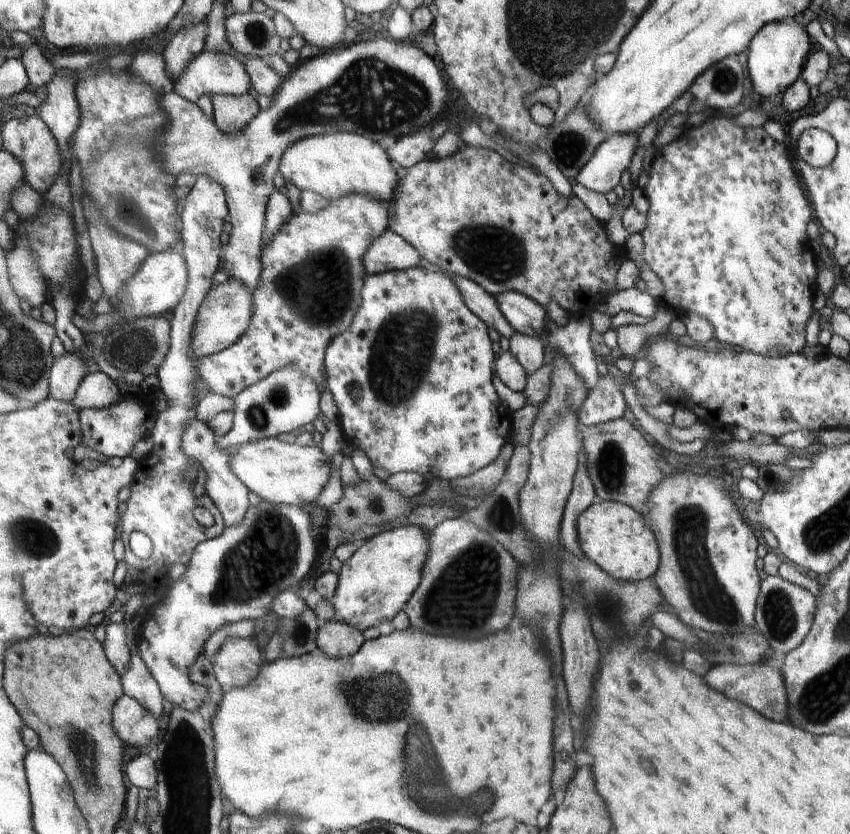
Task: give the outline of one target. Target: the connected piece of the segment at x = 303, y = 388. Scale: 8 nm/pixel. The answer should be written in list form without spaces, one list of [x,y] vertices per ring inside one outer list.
[[[296,368],[275,370],[270,376],[248,386],[234,399],[232,432],[219,440],[222,448],[240,446],[255,440],[276,437],[282,432],[292,432],[299,426],[314,422],[320,416],[320,389],[308,374],[300,374]]]

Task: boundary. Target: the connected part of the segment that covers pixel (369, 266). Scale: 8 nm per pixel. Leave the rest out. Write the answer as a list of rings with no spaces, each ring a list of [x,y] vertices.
[[[388,229],[368,249],[363,261],[367,275],[416,268],[423,264],[415,247],[395,231]]]

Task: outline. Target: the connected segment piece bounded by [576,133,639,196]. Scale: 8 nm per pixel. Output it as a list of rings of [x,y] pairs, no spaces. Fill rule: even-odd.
[[[618,133],[607,136],[577,174],[577,182],[588,190],[606,195],[618,186],[622,172],[629,168],[638,144],[636,134]]]

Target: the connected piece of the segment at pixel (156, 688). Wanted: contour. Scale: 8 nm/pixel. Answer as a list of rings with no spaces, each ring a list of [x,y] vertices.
[[[137,641],[137,647],[133,650],[133,661],[132,666],[130,666],[130,670],[126,671],[126,674],[123,674],[123,684],[124,688],[126,690],[126,694],[132,696],[132,698],[136,698],[144,708],[148,708],[148,710],[152,711],[152,714],[156,715],[156,718],[159,718],[164,714],[164,693],[162,692],[162,687],[160,684],[158,684],[158,680],[156,680],[156,677],[152,672],[150,672],[150,667],[144,662],[144,657],[142,656],[142,652],[140,652],[140,647],[138,646]]]

